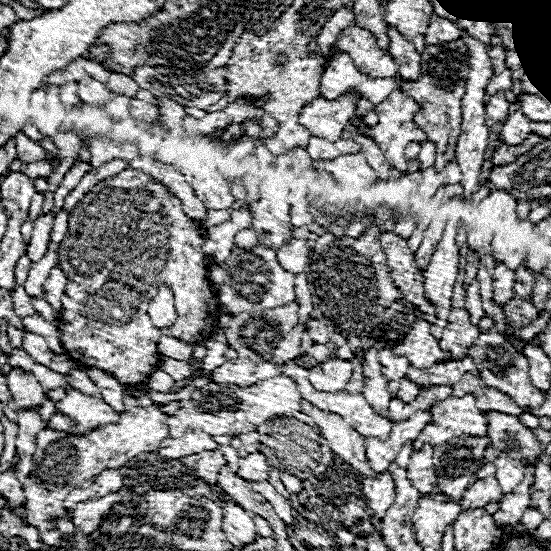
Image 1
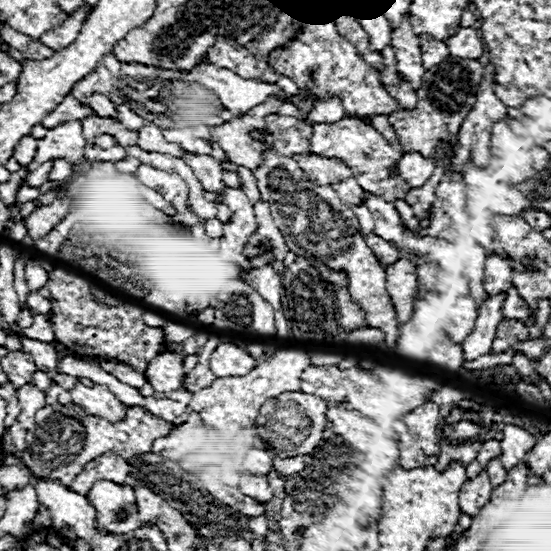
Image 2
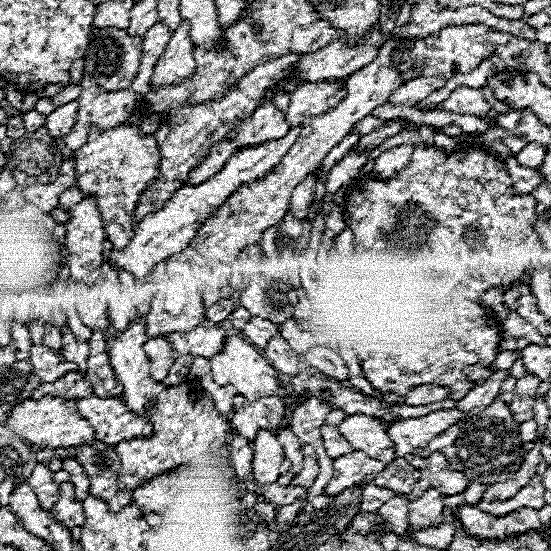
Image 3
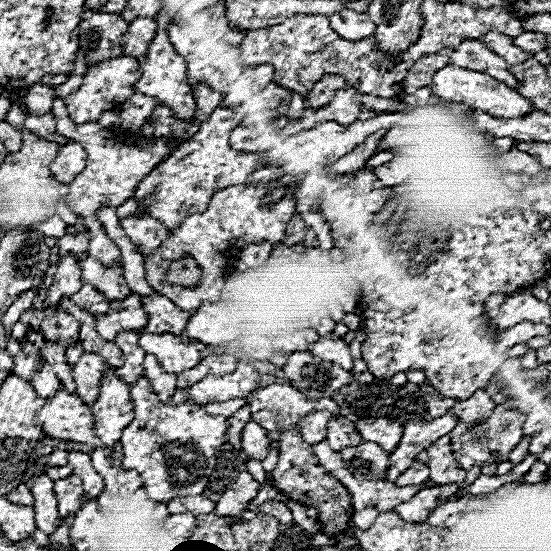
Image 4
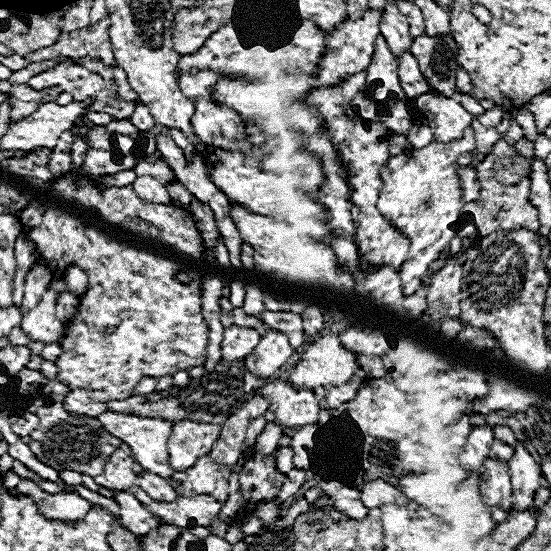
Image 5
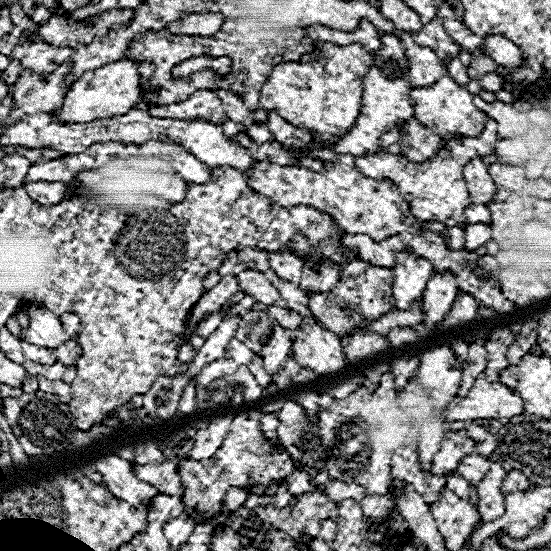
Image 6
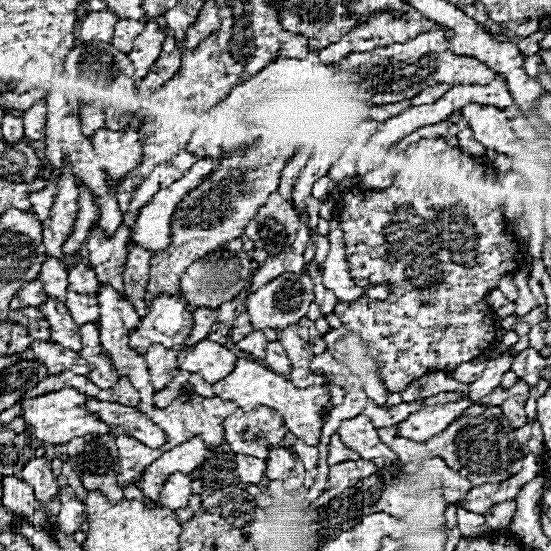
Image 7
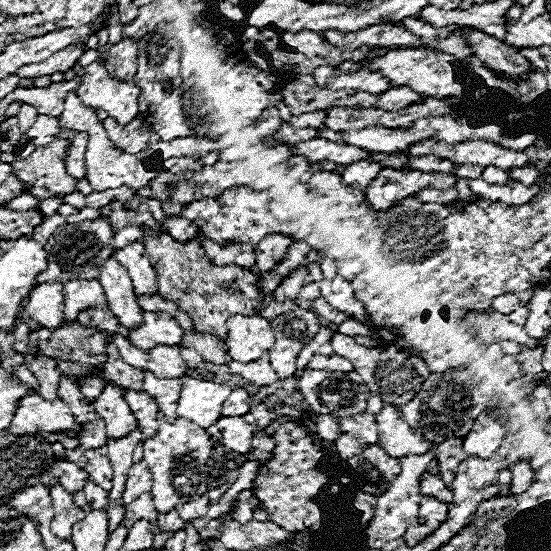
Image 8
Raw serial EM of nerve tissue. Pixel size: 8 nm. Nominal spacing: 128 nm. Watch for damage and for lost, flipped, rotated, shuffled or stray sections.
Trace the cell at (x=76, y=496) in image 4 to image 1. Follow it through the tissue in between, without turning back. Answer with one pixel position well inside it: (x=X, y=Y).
(x=475, y=532)

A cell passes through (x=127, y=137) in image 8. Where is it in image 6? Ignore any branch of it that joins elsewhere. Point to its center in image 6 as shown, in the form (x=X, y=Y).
(x=414, y=136)

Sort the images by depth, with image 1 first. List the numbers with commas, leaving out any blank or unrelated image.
1, 2, 7, 3, 5, 4, 6, 8

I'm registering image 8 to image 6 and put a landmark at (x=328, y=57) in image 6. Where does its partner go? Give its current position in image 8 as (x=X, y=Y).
(x=216, y=56)

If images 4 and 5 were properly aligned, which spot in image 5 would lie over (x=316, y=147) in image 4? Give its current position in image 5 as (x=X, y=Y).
(x=218, y=173)

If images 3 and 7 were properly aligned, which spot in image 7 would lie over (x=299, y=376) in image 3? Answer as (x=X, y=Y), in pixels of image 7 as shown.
(x=304, y=382)

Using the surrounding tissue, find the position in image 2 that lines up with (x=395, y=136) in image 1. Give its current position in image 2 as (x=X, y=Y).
(x=392, y=162)

